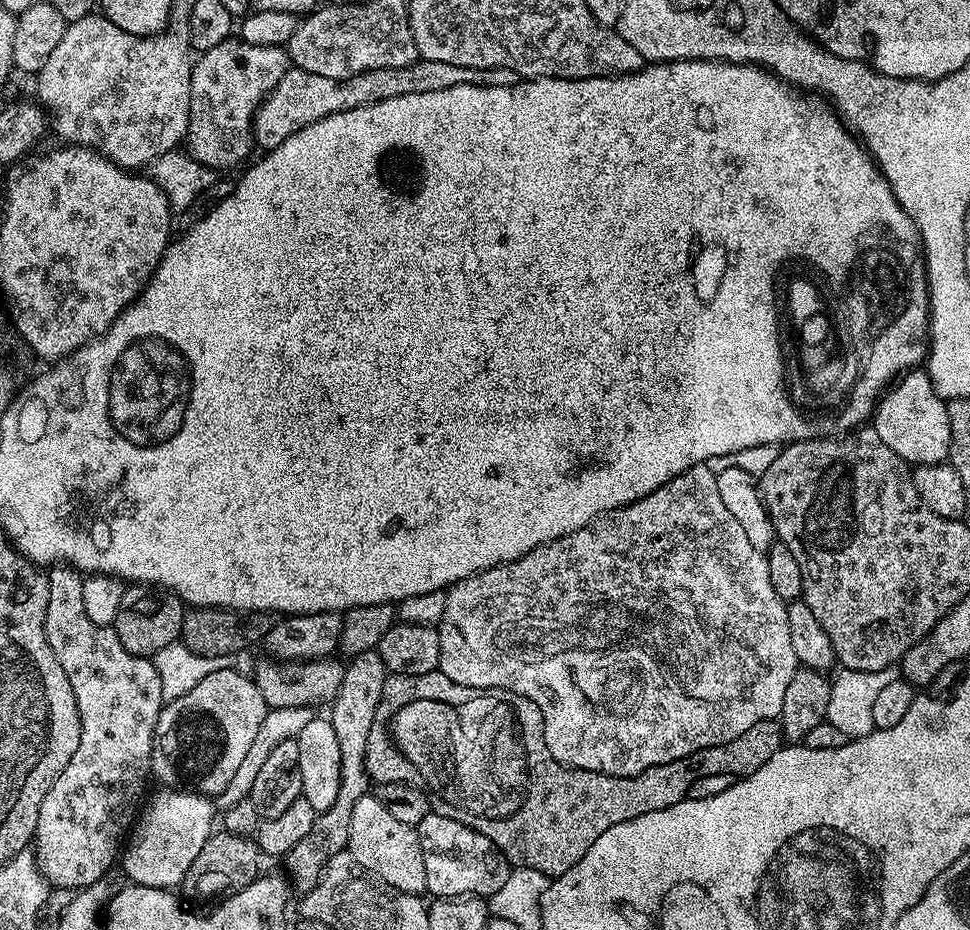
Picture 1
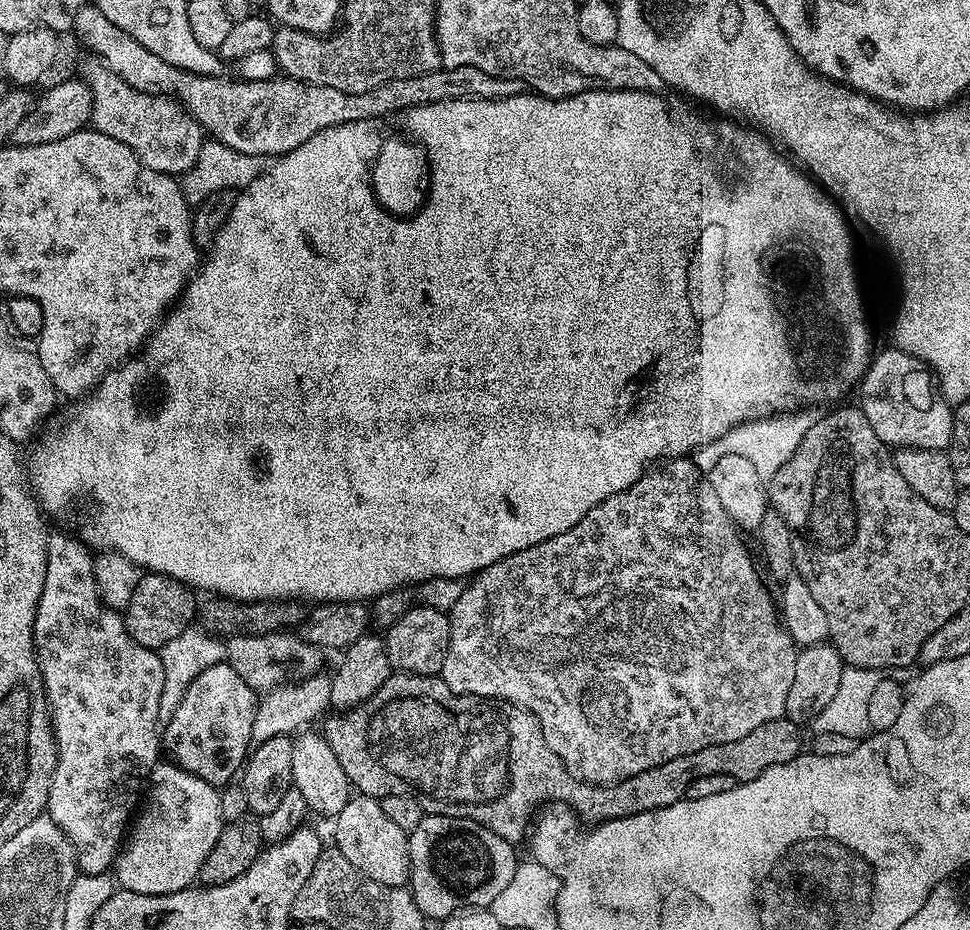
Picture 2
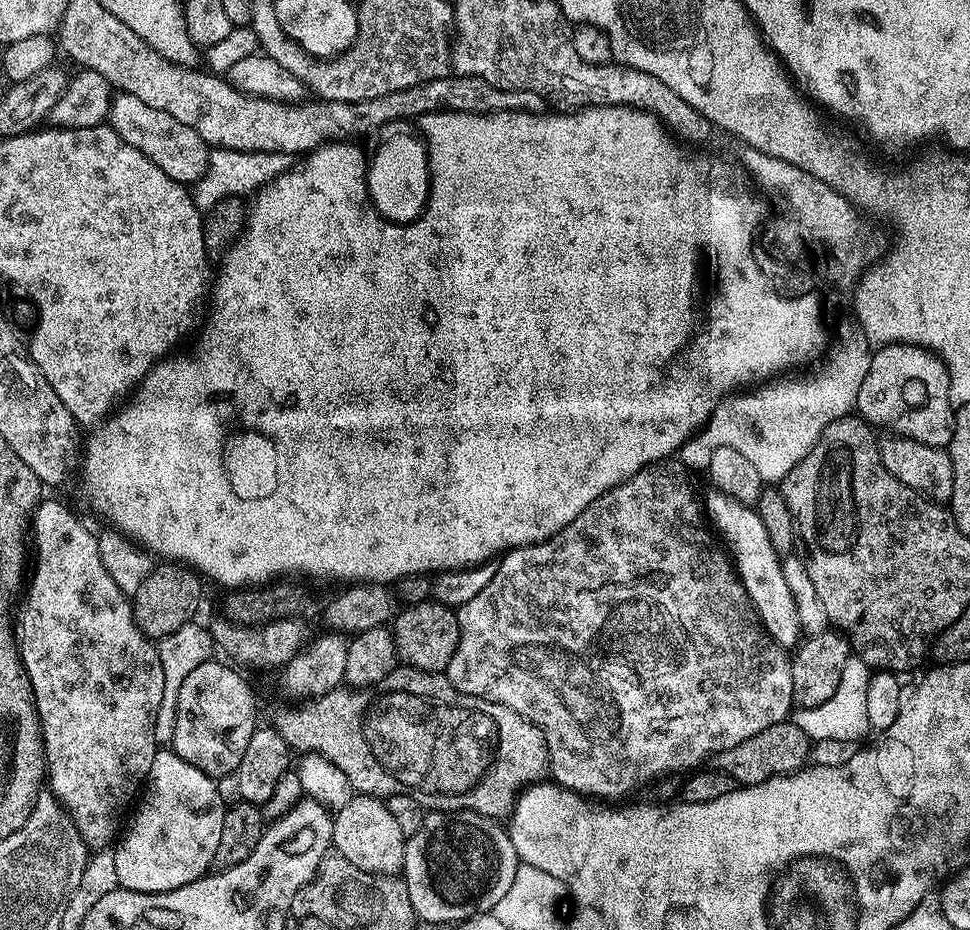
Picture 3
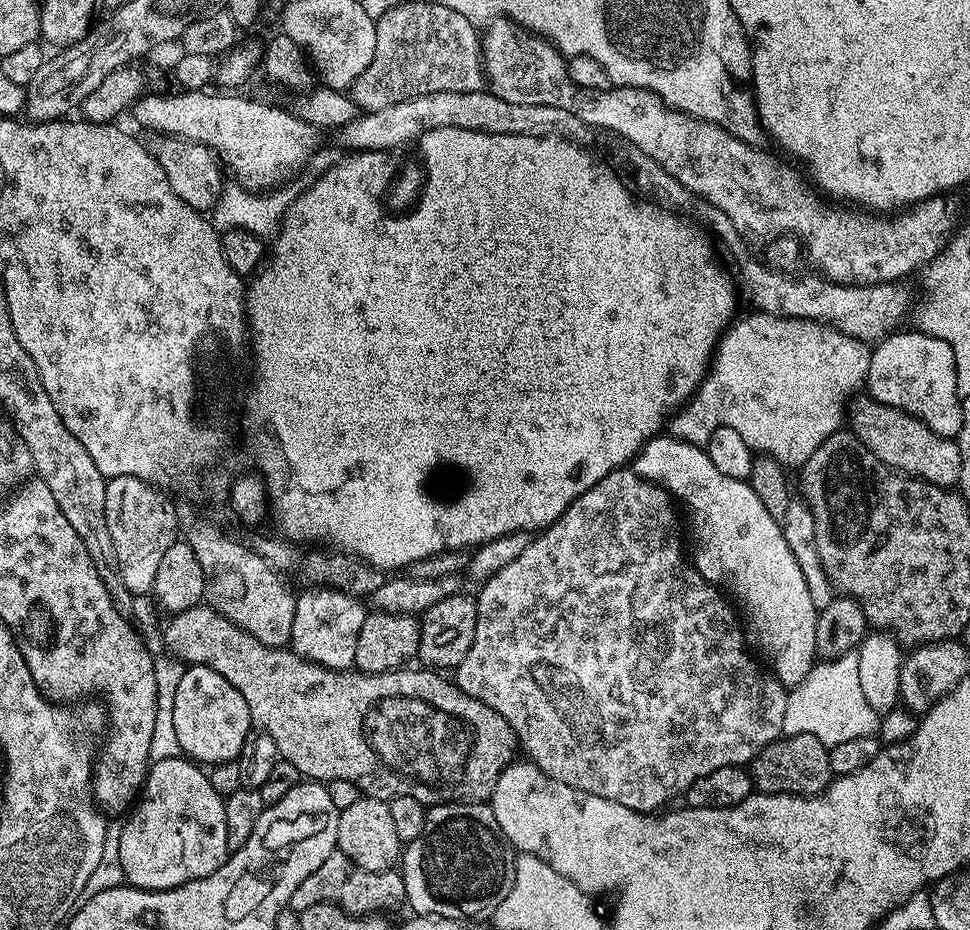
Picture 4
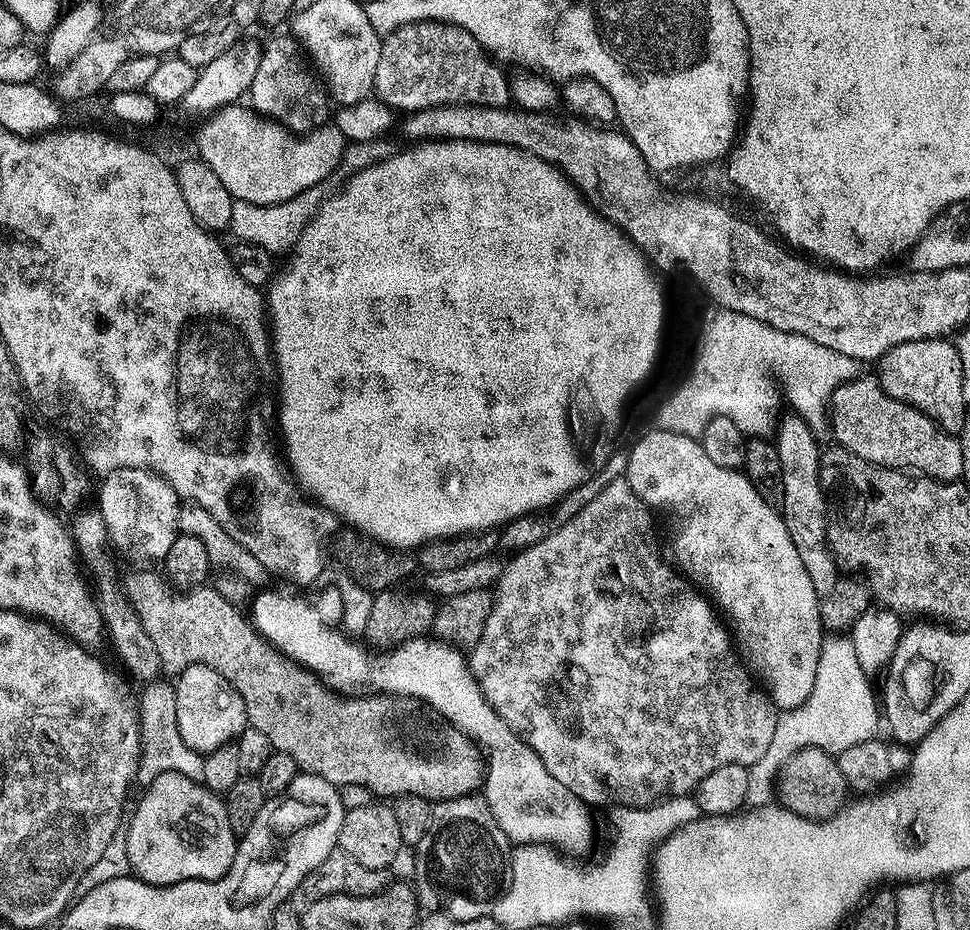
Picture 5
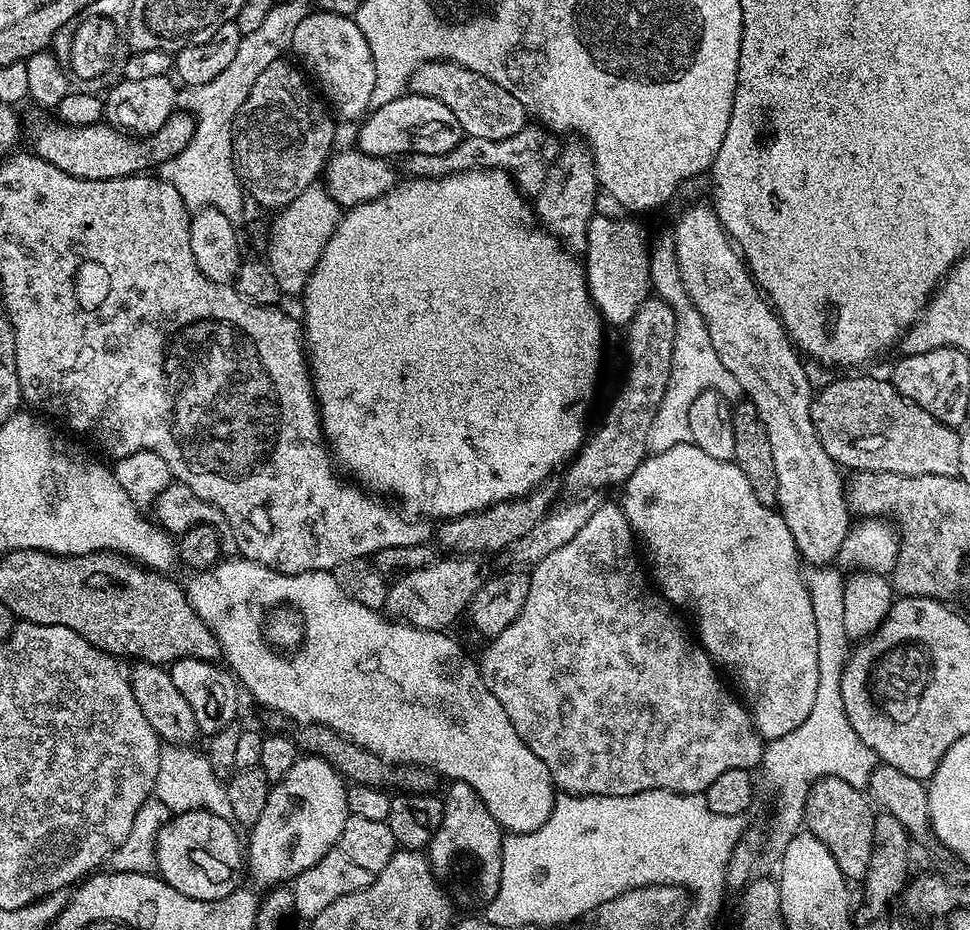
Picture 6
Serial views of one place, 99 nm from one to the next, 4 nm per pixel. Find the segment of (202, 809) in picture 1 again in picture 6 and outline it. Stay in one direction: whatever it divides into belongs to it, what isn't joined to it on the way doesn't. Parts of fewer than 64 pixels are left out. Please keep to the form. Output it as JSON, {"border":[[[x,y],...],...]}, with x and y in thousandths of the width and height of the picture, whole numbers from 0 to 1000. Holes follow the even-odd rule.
{"border":[[[210,872],[178,876],[161,902],[160,937],[176,955],[201,968],[233,966],[248,954],[247,937],[254,933],[254,916],[242,892],[240,883]]]}

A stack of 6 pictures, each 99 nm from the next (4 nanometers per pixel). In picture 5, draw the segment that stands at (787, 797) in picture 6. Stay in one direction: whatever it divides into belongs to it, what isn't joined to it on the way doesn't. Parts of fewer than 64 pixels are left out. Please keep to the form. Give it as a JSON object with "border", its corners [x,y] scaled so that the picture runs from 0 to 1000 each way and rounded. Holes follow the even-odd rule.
{"border":[[[874,682],[851,683],[845,702],[843,703],[843,725],[839,725],[839,742],[835,742],[835,751],[827,759],[812,763],[801,773],[798,781],[798,794],[794,794],[794,802],[781,819],[777,819],[772,826],[773,854],[771,865],[776,870],[784,871],[795,856],[798,856],[798,848],[802,843],[802,835],[809,826],[830,804],[845,804],[848,809],[865,811],[875,809],[877,804],[884,804],[886,800],[894,796],[904,795],[906,783],[909,783],[909,766],[905,760],[905,748],[899,744],[899,735],[896,724],[889,720],[885,713],[885,706],[880,699],[880,690]]]}

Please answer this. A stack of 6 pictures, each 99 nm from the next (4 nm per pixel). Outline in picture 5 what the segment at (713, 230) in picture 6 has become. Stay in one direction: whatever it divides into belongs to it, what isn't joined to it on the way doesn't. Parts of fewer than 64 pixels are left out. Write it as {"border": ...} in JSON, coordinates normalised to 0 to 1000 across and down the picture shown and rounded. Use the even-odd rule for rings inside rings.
{"border":[[[824,445],[803,448],[798,460],[798,476],[802,484],[802,492],[806,497],[806,518],[808,519],[808,541],[806,554],[808,565],[814,574],[814,583],[819,583],[819,591],[823,591],[823,600],[827,600],[827,609],[831,609],[831,617],[835,617],[835,626],[839,626],[841,640],[848,643],[860,634],[860,626],[868,623],[864,603],[858,596],[854,584],[854,560],[856,558],[856,539],[845,520],[845,499],[847,482],[841,478],[842,466]]]}

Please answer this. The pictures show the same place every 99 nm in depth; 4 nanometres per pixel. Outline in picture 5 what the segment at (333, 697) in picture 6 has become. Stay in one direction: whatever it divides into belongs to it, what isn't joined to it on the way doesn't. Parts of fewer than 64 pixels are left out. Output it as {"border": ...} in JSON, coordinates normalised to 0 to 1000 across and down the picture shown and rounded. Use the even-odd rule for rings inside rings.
{"border":[[[268,637],[264,641],[264,646],[260,649],[260,660],[258,659],[258,670],[261,675],[276,690],[290,705],[301,711],[302,714],[310,719],[316,720],[323,727],[329,729],[339,741],[345,742],[351,746],[392,746],[388,744],[401,744],[404,748],[422,748],[425,753],[438,753],[456,773],[462,778],[467,778],[471,788],[477,789],[484,797],[489,798],[490,803],[497,810],[498,816],[501,818],[501,829],[497,840],[497,855],[501,863],[505,867],[505,871],[509,875],[509,880],[513,884],[513,888],[522,897],[522,901],[529,909],[537,908],[563,908],[572,910],[574,913],[581,912],[598,912],[602,908],[602,903],[606,903],[610,899],[610,886],[602,878],[604,867],[598,859],[588,849],[584,849],[584,845],[579,845],[579,841],[575,841],[575,837],[571,837],[571,832],[567,832],[563,828],[563,824],[559,824],[559,815],[555,815],[555,811],[551,811],[551,806],[542,799],[537,791],[527,783],[521,774],[515,771],[509,763],[509,759],[505,759],[505,755],[499,753],[497,742],[493,738],[493,733],[489,729],[487,719],[484,718],[479,702],[473,697],[467,697],[465,692],[458,691],[453,686],[434,686],[432,688],[421,688],[418,692],[409,692],[407,697],[396,703],[388,703],[392,705],[382,705],[377,698],[371,692],[366,692],[364,685],[358,678],[352,677],[349,674],[341,675],[340,672],[334,671],[334,667],[330,663],[330,658],[318,645],[312,645],[309,641],[292,641],[289,637]]]}

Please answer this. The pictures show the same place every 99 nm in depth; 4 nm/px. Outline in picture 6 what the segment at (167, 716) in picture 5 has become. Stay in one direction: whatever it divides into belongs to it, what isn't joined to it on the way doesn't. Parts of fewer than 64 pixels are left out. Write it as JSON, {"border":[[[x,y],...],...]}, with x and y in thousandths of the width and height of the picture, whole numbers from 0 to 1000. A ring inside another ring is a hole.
{"border":[[[174,800],[166,803],[165,827],[159,849],[160,859],[165,860],[176,874],[210,872],[240,883],[235,848],[221,832],[213,812],[201,809],[198,802]]]}

